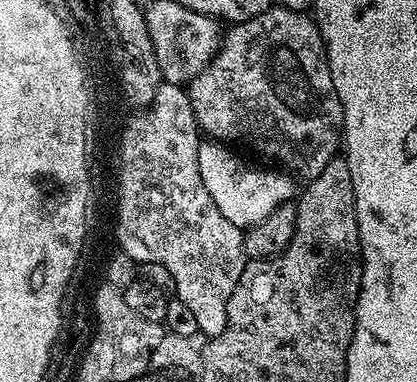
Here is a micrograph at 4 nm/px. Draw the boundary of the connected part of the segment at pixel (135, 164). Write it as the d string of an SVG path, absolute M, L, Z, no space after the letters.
M166 82L160 84L153 102L124 123L122 143L119 171L122 215L114 221L113 229L113 236L119 239L118 251L137 262L165 266L175 283L175 296L189 306L200 333L207 338L221 334L227 325L227 307L233 286L237 286L237 278L241 278L245 263L244 229L233 226L233 222L213 206L213 198L209 198L209 190L205 190L205 182L201 182L201 170L197 164L201 129L193 114L188 89Z

